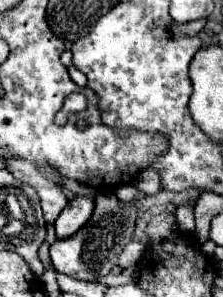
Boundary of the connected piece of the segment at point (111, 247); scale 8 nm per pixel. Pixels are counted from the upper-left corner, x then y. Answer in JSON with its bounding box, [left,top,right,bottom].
[50,193,136,281]

